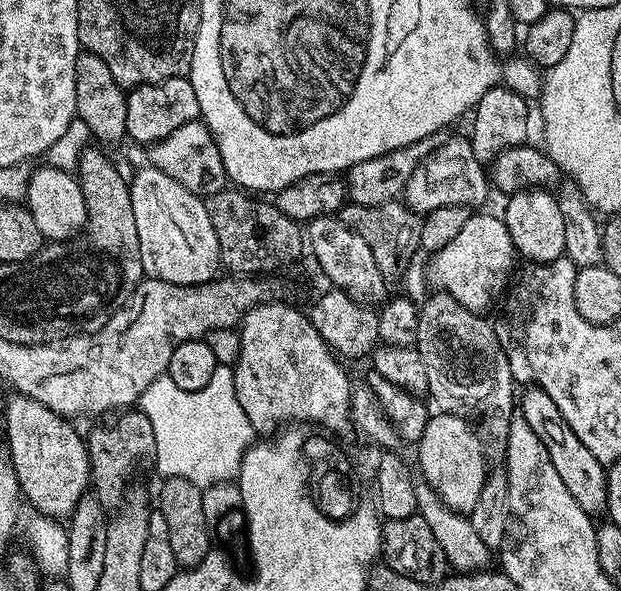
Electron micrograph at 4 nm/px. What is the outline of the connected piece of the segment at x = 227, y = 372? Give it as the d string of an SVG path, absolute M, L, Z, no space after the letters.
M219 366L207 388L184 390L167 376L157 378L141 393L139 409L155 428L155 467L162 479L182 478L191 484L214 486L236 479L245 451L253 445L255 432L235 396L231 366Z

